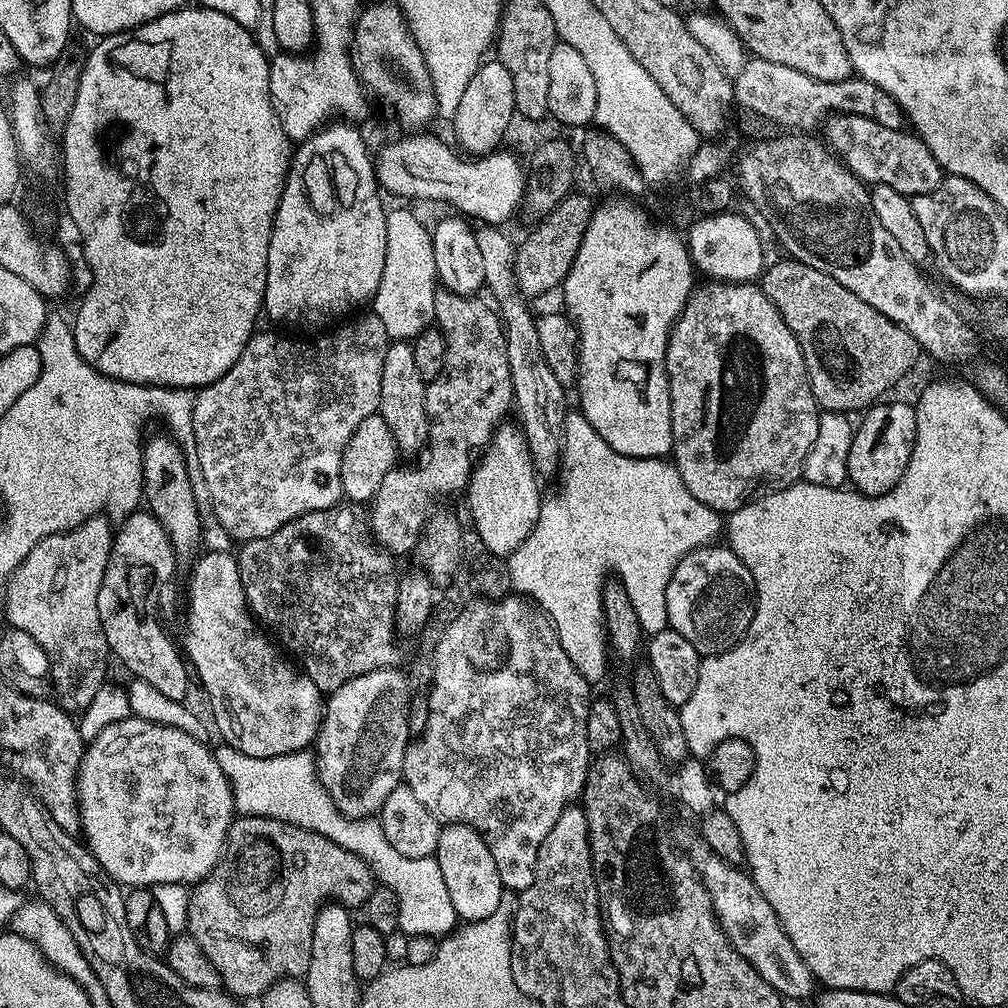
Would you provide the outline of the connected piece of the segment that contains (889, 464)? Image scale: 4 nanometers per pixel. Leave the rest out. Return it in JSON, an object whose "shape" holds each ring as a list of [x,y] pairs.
{"shape":[[[896,400],[893,404],[877,402],[863,413],[864,421],[855,425],[850,442],[848,480],[851,487],[863,496],[881,496],[894,486],[898,478],[906,474],[910,454],[916,441],[916,409],[911,403]]]}

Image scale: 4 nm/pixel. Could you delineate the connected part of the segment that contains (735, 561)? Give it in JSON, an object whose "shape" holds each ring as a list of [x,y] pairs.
{"shape":[[[705,546],[687,552],[678,562],[670,582],[666,586],[666,614],[668,615],[668,627],[672,628],[694,650],[700,652],[701,657],[719,656],[720,653],[730,650],[748,632],[750,622],[756,613],[756,587],[750,570],[727,546]]]}

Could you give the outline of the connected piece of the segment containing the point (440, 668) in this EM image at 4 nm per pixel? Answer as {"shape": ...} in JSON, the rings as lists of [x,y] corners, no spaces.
{"shape":[[[476,598],[471,601],[467,606],[461,608],[460,612],[453,615],[451,619],[447,621],[448,629],[440,636],[440,641],[436,644],[436,656],[434,655],[433,670],[433,682],[431,692],[429,693],[429,726],[427,726],[424,734],[418,739],[415,739],[412,743],[409,743],[406,754],[404,755],[404,775],[402,777],[403,783],[408,785],[410,790],[414,790],[414,795],[418,797],[418,802],[422,802],[422,806],[426,806],[426,810],[430,810],[430,814],[434,814],[434,818],[440,821],[441,825],[447,826],[450,824],[465,824],[466,826],[473,828],[473,830],[482,837],[486,842],[486,846],[490,848],[490,854],[494,854],[494,866],[498,866],[498,874],[500,875],[500,881],[503,887],[513,892],[513,894],[519,894],[524,892],[534,882],[536,877],[536,859],[538,858],[538,850],[542,846],[542,842],[546,838],[546,834],[550,834],[550,830],[554,830],[554,822],[558,822],[558,814],[562,814],[562,810],[569,807],[572,800],[581,795],[584,791],[584,783],[586,782],[586,774],[588,773],[588,766],[590,763],[590,749],[588,746],[588,739],[586,738],[586,714],[588,713],[588,705],[590,703],[590,686],[582,678],[582,674],[578,674],[578,670],[574,666],[574,662],[570,662],[570,658],[566,658],[566,650],[562,650],[562,642],[558,642],[558,634],[556,633],[556,627],[552,624],[552,621],[536,607],[535,604],[529,602],[524,598],[505,598],[501,601],[485,600]]]}

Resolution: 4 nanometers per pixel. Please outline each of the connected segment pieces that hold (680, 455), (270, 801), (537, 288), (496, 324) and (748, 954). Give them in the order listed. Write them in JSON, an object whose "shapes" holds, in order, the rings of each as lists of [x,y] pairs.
{"shapes":[[[[704,282],[689,296],[686,306],[680,311],[676,323],[672,325],[672,333],[668,336],[666,350],[666,374],[670,390],[670,414],[672,415],[672,450],[671,459],[674,461],[682,482],[686,482],[686,490],[698,498],[715,512],[727,514],[736,512],[743,504],[749,503],[761,494],[774,492],[778,488],[789,488],[797,483],[804,475],[806,454],[810,454],[810,446],[814,446],[814,437],[818,434],[818,422],[821,409],[816,406],[816,399],[810,390],[808,371],[802,350],[798,346],[798,338],[786,326],[782,314],[766,298],[763,287],[752,282]]],[[[226,743],[217,745],[214,755],[232,788],[232,806],[239,815],[269,816],[295,828],[322,834],[350,854],[358,854],[358,858],[372,867],[377,881],[394,890],[400,911],[399,931],[408,937],[443,938],[457,927],[458,917],[436,857],[406,858],[406,854],[398,854],[398,850],[390,846],[379,819],[351,820],[343,816],[316,777],[316,762],[311,751],[291,752],[274,758],[250,758]]],[[[569,192],[558,206],[554,206],[543,217],[544,220],[524,241],[519,241],[516,250],[516,277],[525,296],[535,298],[543,292],[552,292],[563,285],[569,270],[574,266],[578,246],[592,221],[594,203],[584,192]]],[[[440,290],[434,298],[434,314],[435,323],[443,332],[449,350],[442,366],[444,374],[431,390],[424,392],[428,415],[427,445],[419,453],[420,461],[417,464],[412,464],[409,468],[397,466],[388,471],[370,504],[372,533],[376,540],[393,554],[411,553],[415,549],[427,520],[431,518],[428,510],[432,506],[432,500],[437,501],[438,498],[448,496],[449,492],[460,488],[476,468],[482,453],[492,443],[496,429],[505,423],[507,416],[504,415],[507,412],[511,413],[514,408],[504,325],[500,323],[497,309],[491,303],[483,304],[480,298],[465,298],[447,290]]],[[[717,858],[709,859],[702,864],[704,885],[712,899],[716,919],[738,954],[742,954],[750,962],[750,966],[754,966],[754,970],[758,970],[758,974],[762,974],[762,978],[766,978],[766,982],[774,986],[781,997],[806,999],[811,994],[812,987],[817,987],[818,981],[798,954],[798,950],[794,950],[794,942],[790,942],[782,922],[778,922],[778,914],[774,914],[770,902],[762,898],[762,890],[758,890],[751,875],[743,867],[732,867]]]]}

